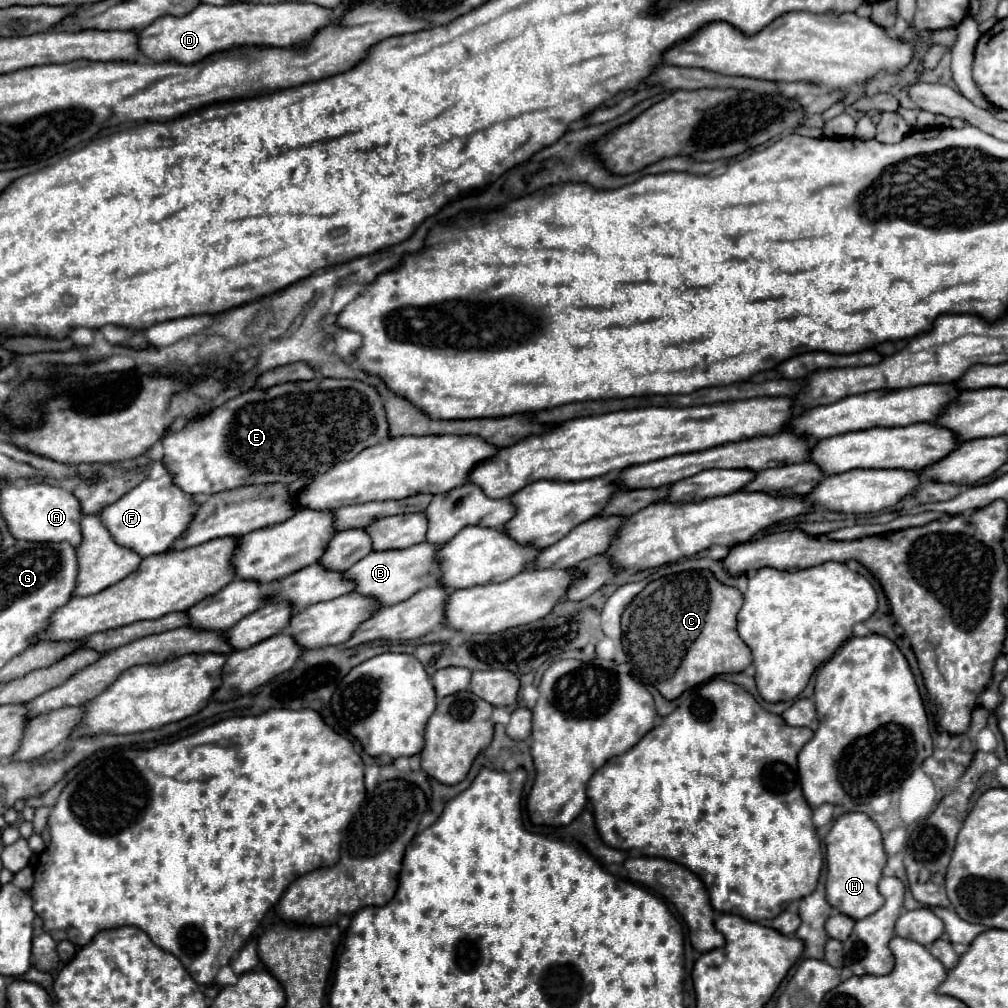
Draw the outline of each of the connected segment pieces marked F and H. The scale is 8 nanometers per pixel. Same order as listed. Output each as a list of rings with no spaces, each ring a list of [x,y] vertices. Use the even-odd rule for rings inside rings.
[[[164,474],[160,478],[146,478],[118,502],[104,506],[100,516],[120,546],[126,546],[146,558],[170,550],[172,542],[176,542],[176,538],[188,530],[188,522],[192,522],[192,514],[196,514],[198,506],[200,504],[194,496],[184,494],[172,482],[172,474]]]
[[[862,812],[842,814],[826,836],[826,900],[840,914],[854,920],[862,920],[874,914],[884,898],[878,892],[878,880],[882,878],[882,868],[886,866],[886,854],[882,846],[882,834],[878,826]]]

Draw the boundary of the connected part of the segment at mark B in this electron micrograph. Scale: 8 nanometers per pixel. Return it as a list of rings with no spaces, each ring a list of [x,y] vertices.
[[[420,542],[404,550],[370,552],[366,558],[346,570],[346,576],[356,580],[356,592],[376,596],[382,606],[392,606],[404,602],[404,598],[410,598],[412,594],[416,594],[416,590],[424,590],[436,584],[436,574],[440,574],[440,566],[436,566],[436,550],[440,550],[438,544],[432,546],[430,542]]]

